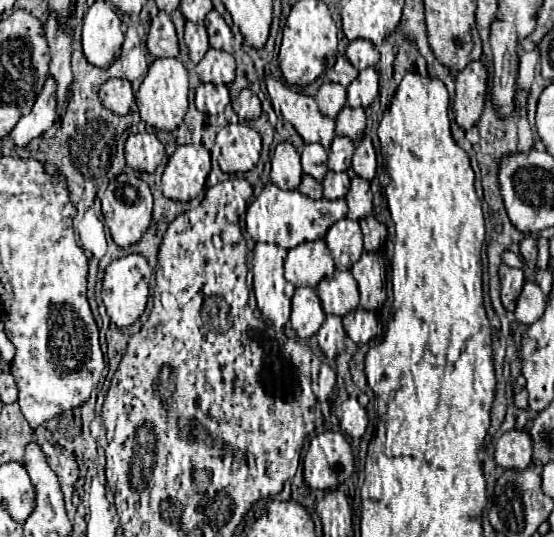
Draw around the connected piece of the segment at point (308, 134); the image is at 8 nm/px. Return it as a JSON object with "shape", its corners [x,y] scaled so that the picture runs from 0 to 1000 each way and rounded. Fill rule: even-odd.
{"shape":[[[489,134],[478,138],[475,153],[482,160],[486,182],[500,186],[511,220],[532,235],[540,253],[554,268],[576,264],[594,279],[597,261],[605,257],[605,223],[579,212],[569,182],[525,168],[518,156],[500,149]]]}

